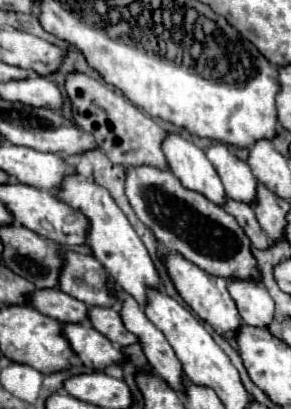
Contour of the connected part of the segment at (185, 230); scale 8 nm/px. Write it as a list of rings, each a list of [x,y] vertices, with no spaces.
[[[131,166],[125,170],[125,194],[139,220],[153,232],[153,236],[167,248],[183,254],[201,270],[221,278],[259,278],[257,262],[251,254],[251,242],[221,206],[193,192],[169,168]]]

